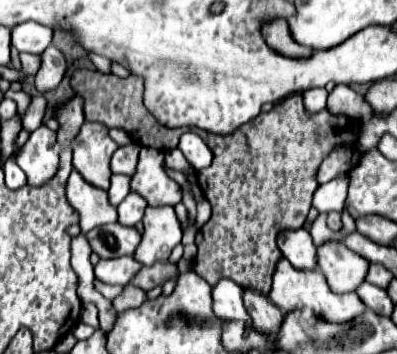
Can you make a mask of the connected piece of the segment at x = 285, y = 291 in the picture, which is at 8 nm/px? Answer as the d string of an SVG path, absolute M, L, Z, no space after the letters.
M285 257L279 259L277 271L273 273L273 283L271 283L269 299L281 311L291 311L293 307L311 307L319 317L323 317L323 319L327 319L331 323L347 323L347 321L355 319L357 315L361 315L365 311L363 301L355 293L345 293L345 295L333 293L329 289L329 285L327 285L327 279L317 269L313 269L313 271L295 269Z

